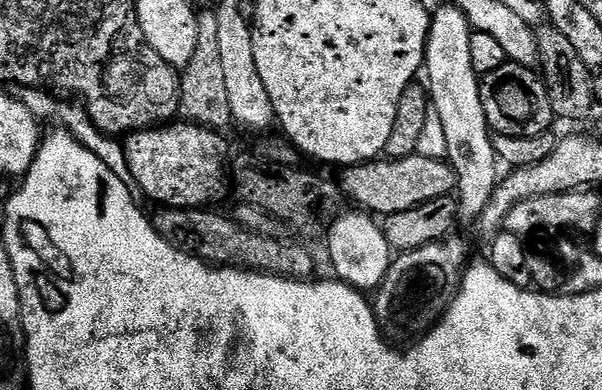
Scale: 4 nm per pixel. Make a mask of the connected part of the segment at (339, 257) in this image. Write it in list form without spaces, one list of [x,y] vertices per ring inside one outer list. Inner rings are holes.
[[[360,210],[351,211],[341,213],[329,225],[326,232],[328,256],[332,262],[333,275],[337,279],[360,291],[372,292],[379,288],[389,272],[392,251],[386,242],[381,225],[369,213]]]

